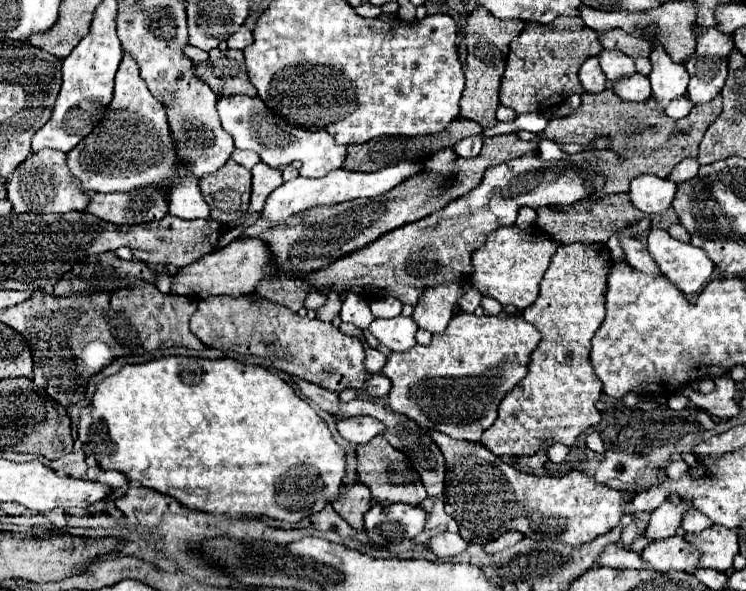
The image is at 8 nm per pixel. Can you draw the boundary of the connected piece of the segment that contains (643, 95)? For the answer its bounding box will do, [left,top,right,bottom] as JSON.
[612,73,652,103]

